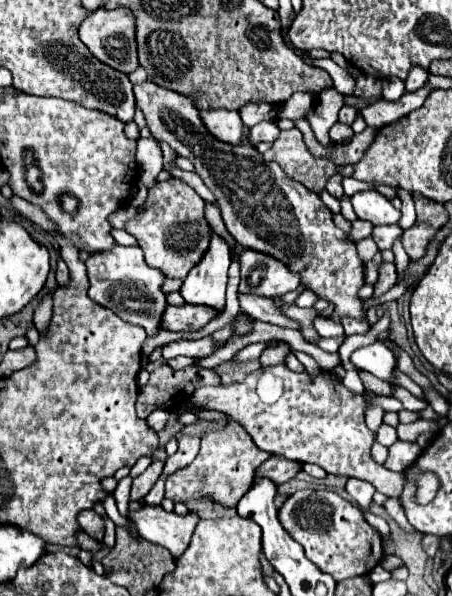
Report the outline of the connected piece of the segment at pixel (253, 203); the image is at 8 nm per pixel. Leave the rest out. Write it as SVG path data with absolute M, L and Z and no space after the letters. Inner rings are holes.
M149 80L133 86L133 92L151 136L167 142L179 156L191 160L199 178L217 196L225 226L237 244L245 250L273 256L301 276L307 270L301 286L335 304L333 320L341 316L367 320L361 314L361 300L357 298L365 282L363 262L357 256L355 244L333 224L333 214L315 192L291 180L275 162L265 162L257 148L249 144L223 144L209 136L191 98L159 88Z

